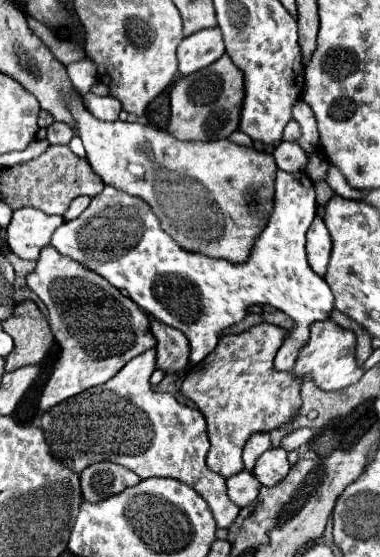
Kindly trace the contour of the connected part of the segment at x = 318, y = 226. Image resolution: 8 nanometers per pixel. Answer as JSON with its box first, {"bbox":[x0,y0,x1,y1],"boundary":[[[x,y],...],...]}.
{"bbox":[306,216,332,276],"boundary":[[[318,216],[314,218],[306,238],[308,238],[308,242],[306,242],[308,262],[310,262],[310,266],[316,274],[324,276],[326,264],[328,264],[328,258],[330,258],[330,250],[332,250],[332,240],[330,240],[330,234],[328,234],[324,222]]]}

